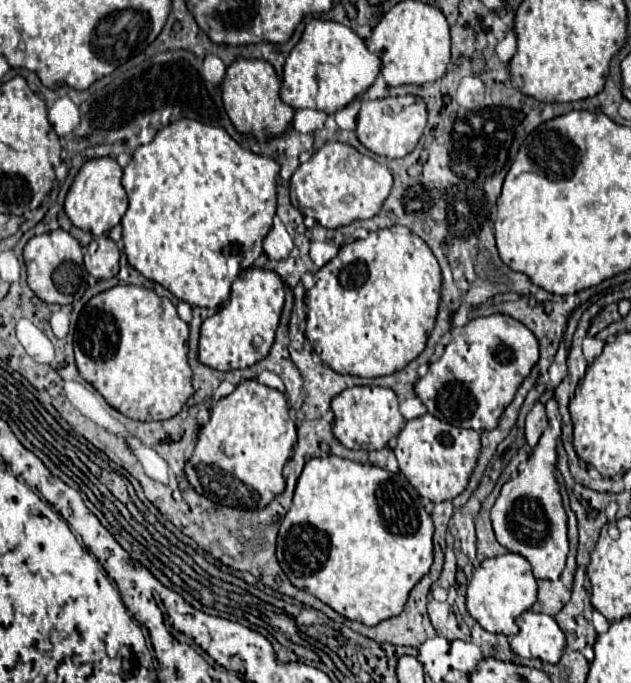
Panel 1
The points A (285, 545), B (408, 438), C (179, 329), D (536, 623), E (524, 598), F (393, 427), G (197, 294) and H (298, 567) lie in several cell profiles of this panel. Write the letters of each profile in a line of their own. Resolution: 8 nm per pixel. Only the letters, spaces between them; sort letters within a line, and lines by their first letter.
A H
B
C
D
E
F
G

